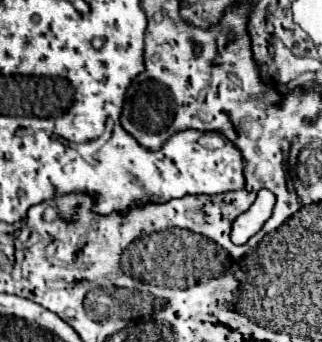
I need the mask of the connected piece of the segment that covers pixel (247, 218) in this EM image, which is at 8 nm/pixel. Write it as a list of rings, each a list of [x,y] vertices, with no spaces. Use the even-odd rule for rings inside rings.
[[[261,189],[250,209],[232,223],[232,233],[230,233],[232,243],[242,245],[248,241],[248,237],[252,237],[254,233],[260,231],[272,214],[275,202],[276,199],[272,192]]]

